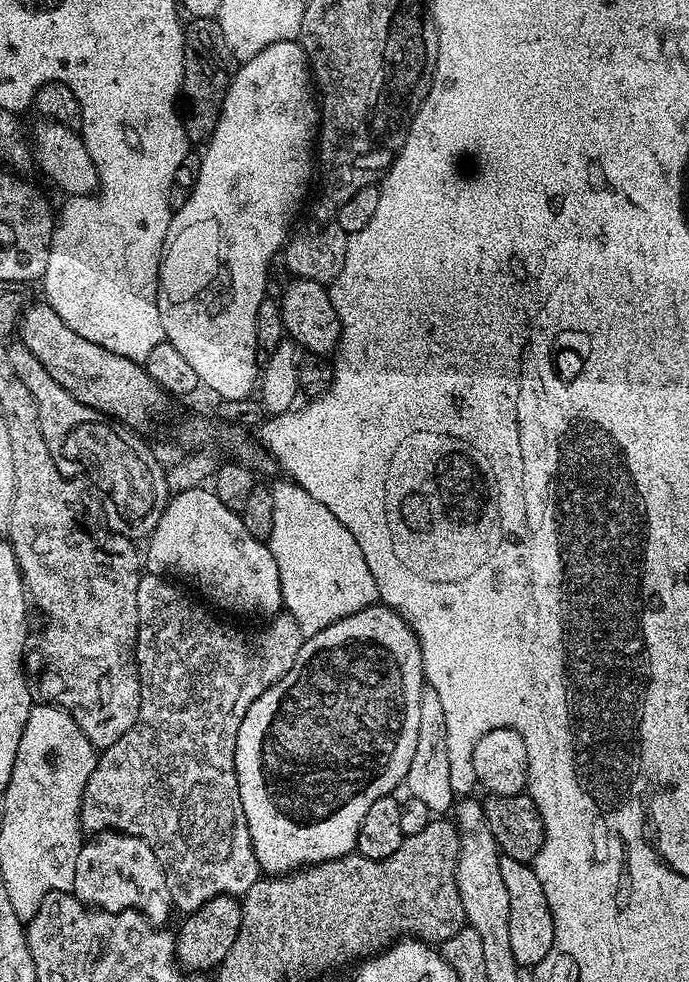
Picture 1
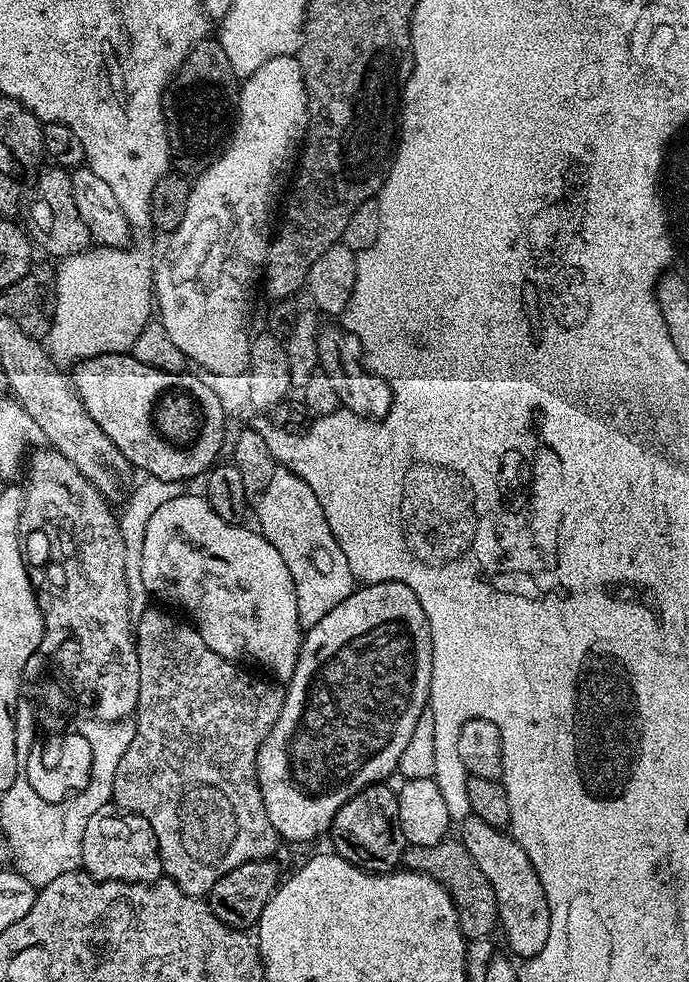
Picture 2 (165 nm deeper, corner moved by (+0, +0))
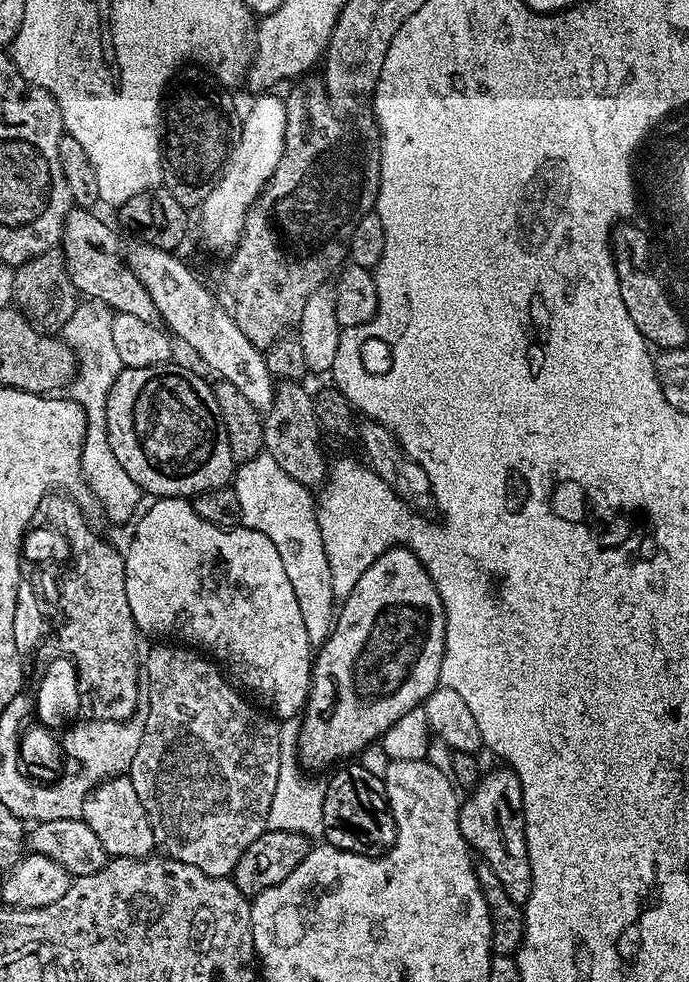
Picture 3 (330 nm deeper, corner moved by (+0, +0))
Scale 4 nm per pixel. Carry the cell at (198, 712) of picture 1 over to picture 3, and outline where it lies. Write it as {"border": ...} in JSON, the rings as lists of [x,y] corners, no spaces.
{"border":[[[172,642],[157,644],[160,645],[150,649],[148,657],[143,657],[142,660],[142,672],[146,677],[148,693],[148,713],[142,730],[142,742],[138,746],[138,754],[134,754],[134,762],[128,767],[126,775],[129,780],[134,782],[134,791],[138,793],[142,806],[146,806],[146,814],[150,818],[150,826],[154,830],[157,849],[163,855],[170,857],[171,860],[186,862],[190,866],[198,866],[198,870],[202,870],[202,874],[231,877],[232,871],[236,869],[238,858],[242,858],[246,846],[250,846],[250,842],[254,842],[268,828],[270,802],[274,802],[274,786],[278,786],[278,774],[280,773],[281,725],[267,711],[261,710],[251,699],[241,695],[230,683],[229,677],[207,655],[188,646],[177,646]]]}

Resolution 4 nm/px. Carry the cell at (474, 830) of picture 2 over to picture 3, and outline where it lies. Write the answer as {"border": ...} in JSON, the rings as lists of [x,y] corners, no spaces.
{"border":[[[499,766],[493,772],[485,771],[480,780],[467,793],[466,799],[460,806],[458,826],[462,830],[462,838],[466,838],[469,848],[483,863],[494,870],[498,882],[502,882],[502,890],[512,899],[513,904],[523,906],[530,898],[532,889],[532,871],[530,870],[530,858],[526,850],[526,830],[524,829],[524,799],[522,798],[522,786],[518,774],[507,766]]]}

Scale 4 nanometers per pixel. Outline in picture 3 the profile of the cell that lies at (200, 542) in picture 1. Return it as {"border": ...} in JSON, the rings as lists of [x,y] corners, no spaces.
{"border":[[[179,496],[156,498],[151,503],[152,505],[149,508],[147,505],[143,509],[142,515],[135,521],[135,524],[137,524],[136,529],[132,532],[132,541],[129,542],[128,548],[126,547],[124,552],[126,598],[130,602],[130,614],[136,623],[137,633],[144,635],[145,632],[148,636],[171,638],[173,641],[195,646],[201,653],[211,657],[245,693],[253,692],[253,694],[248,694],[255,697],[273,717],[279,718],[281,721],[296,720],[303,713],[304,706],[308,702],[308,691],[312,685],[314,646],[310,642],[310,638],[306,638],[306,626],[302,622],[298,597],[294,594],[294,586],[290,586],[290,578],[286,578],[286,569],[282,566],[282,558],[278,558],[278,546],[274,546],[274,542],[270,542],[270,538],[266,538],[266,534],[262,534],[253,528],[221,526],[206,522],[206,518],[202,518],[196,513],[191,502]]]}

